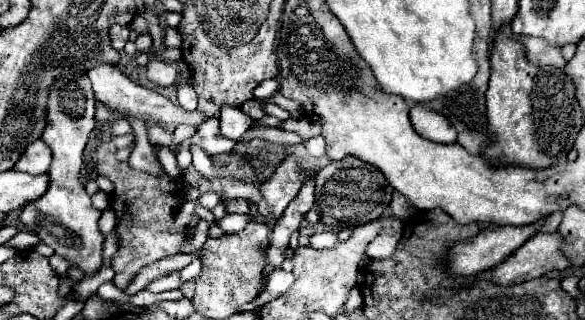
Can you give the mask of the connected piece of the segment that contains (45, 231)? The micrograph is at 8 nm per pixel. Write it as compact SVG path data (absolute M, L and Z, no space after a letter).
M79 75L75 77L75 81L65 81L65 79L55 81L55 85L51 87L47 113L49 119L41 139L53 149L53 163L49 169L49 189L41 199L27 203L23 207L21 221L43 243L51 245L57 255L67 259L69 267L79 267L85 275L93 275L99 271L103 263L103 255L101 255L103 235L97 227L101 211L93 209L91 197L87 195L85 185L81 181L83 149L97 125L95 95L91 89L91 81L87 81L87 75Z

